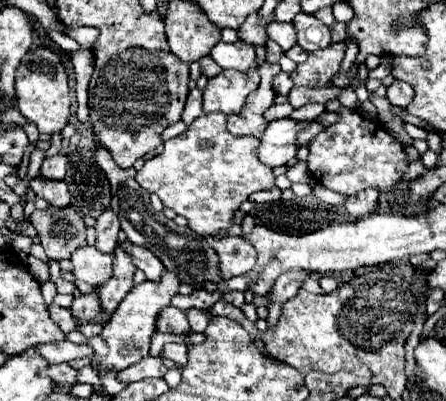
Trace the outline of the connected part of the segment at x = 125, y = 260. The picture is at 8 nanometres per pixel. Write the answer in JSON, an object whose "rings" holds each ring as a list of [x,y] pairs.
{"rings":[[[117,248],[115,250],[115,264],[113,264],[113,278],[109,282],[105,282],[105,286],[99,288],[101,308],[107,314],[107,320],[117,310],[119,302],[133,288],[133,274],[135,274],[135,266],[133,266],[129,254],[125,254],[121,248]]]}

